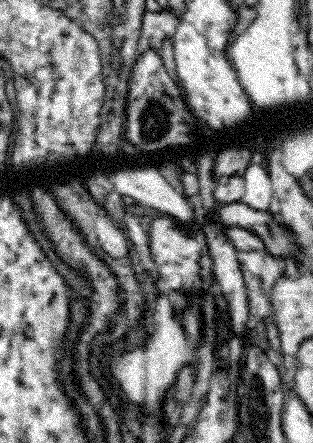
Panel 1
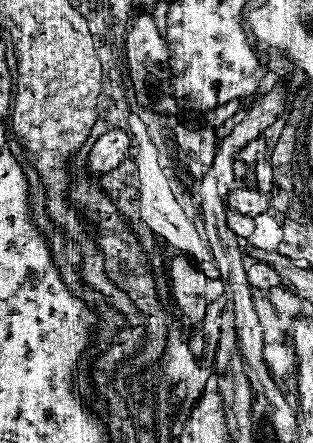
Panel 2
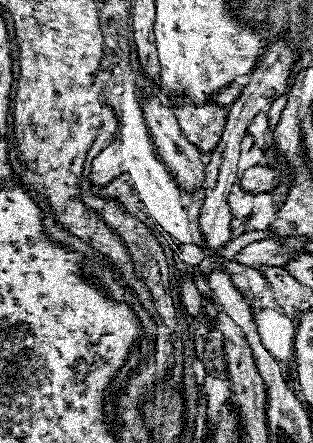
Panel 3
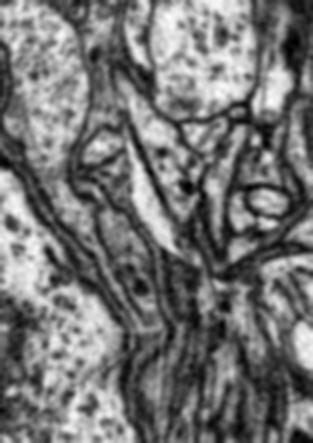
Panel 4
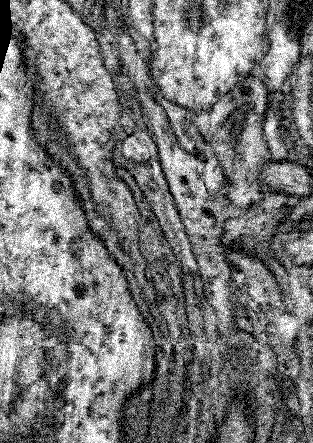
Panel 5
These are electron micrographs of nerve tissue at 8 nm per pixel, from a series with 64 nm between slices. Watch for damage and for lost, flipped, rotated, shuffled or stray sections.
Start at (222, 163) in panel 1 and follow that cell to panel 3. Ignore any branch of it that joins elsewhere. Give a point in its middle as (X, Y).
(257, 179)

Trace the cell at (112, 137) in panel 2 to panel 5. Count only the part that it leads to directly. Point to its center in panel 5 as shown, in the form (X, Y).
(144, 144)

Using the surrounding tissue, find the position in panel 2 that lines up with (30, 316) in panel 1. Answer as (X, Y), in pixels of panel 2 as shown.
(29, 339)

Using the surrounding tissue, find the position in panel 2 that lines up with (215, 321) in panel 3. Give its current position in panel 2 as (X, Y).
(215, 311)

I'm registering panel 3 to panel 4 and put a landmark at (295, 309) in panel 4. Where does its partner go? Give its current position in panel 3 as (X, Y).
(274, 300)

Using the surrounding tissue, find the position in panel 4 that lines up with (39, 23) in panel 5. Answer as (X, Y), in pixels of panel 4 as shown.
(20, 31)

